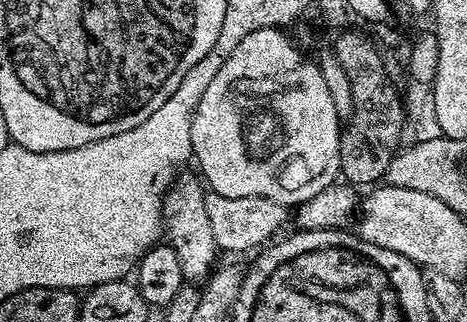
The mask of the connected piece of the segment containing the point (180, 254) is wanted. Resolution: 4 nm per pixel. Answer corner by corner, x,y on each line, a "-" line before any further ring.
197,174
180,175
171,182
162,197
164,239
180,261
183,280
202,281
215,268
214,255
219,254
219,249
212,237
212,221
208,221
207,192
204,190
203,180

